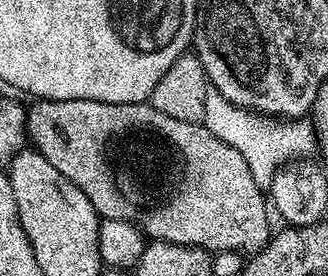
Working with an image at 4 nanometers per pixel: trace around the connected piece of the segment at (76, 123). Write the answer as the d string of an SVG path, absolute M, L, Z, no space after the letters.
M40 99L31 102L31 107L24 117L25 134L30 134L33 150L40 152L96 209L96 213L102 219L115 219L116 221L128 221L136 224L142 230L143 235L151 240L163 239L169 243L180 243L203 247L205 251L217 253L219 251L243 251L246 253L257 253L270 241L272 226L270 219L266 216L266 205L268 199L263 188L259 187L248 169L244 157L228 145L220 141L202 123L189 123L188 121L176 121L176 117L168 117L168 113L160 113L160 109L151 107L149 102L144 103L109 103L108 101L88 101L87 99Z

